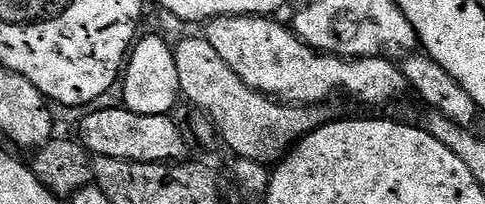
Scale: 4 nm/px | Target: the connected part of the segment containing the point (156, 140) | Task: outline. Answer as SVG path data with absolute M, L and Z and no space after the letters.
M91 108L78 125L77 140L94 157L115 157L136 163L178 163L186 153L186 137L170 115L136 115L131 109Z

